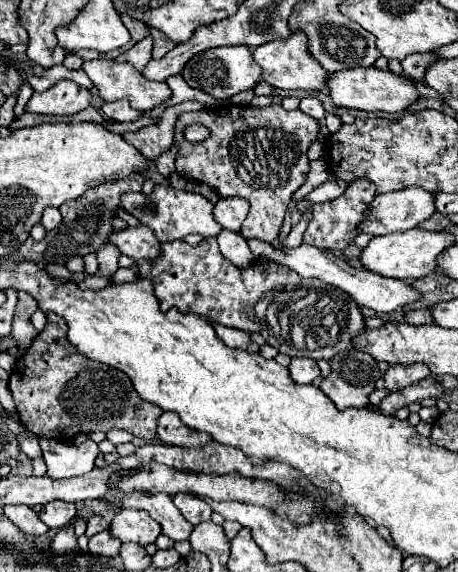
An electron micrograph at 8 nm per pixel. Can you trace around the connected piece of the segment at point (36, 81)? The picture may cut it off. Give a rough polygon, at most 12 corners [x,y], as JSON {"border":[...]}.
{"border":[[33,65],[27,83],[33,91],[45,91],[61,79],[75,81],[89,91],[95,85],[81,69],[63,65],[49,69]]}

